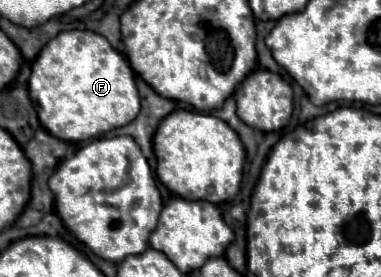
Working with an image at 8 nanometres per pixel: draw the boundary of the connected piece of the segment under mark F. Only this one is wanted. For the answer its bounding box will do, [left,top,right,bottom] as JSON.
[28,30,140,142]

